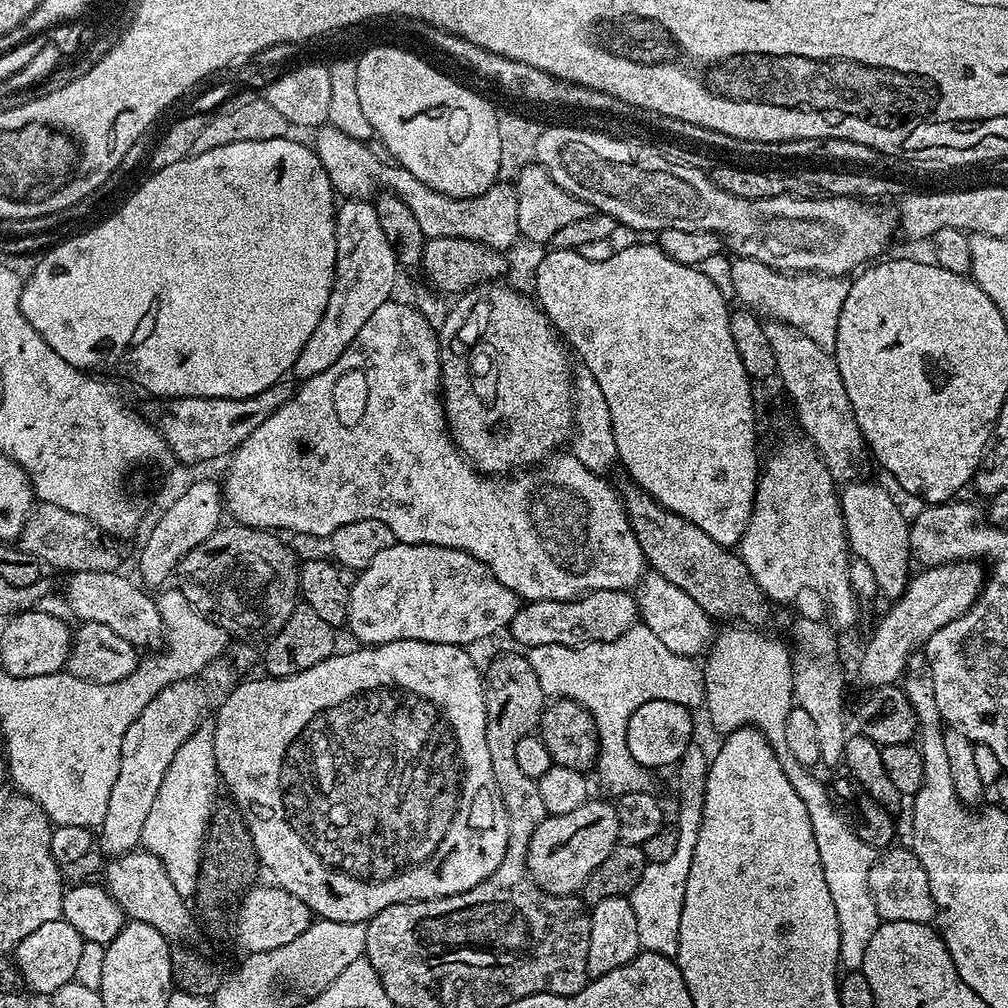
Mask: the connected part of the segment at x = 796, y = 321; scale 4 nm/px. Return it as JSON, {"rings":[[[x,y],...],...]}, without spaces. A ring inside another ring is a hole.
{"rings":[[[745,256],[732,260],[730,278],[734,278],[735,299],[752,310],[764,307],[769,317],[794,326],[806,338],[818,342],[822,350],[835,353],[838,318],[846,302],[849,281],[842,276],[822,276],[818,272],[789,274]]]}

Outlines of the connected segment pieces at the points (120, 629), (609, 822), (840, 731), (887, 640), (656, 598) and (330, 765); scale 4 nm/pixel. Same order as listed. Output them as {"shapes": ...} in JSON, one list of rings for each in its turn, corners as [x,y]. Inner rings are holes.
{"shapes":[[[[119,571],[71,573],[64,588],[64,600],[69,610],[77,616],[77,621],[110,626],[118,638],[126,638],[126,642],[133,644],[137,650],[144,650],[144,647],[152,650],[163,645],[166,633],[156,600],[148,597],[151,595],[135,579],[127,580],[120,575]]],[[[589,799],[567,814],[547,815],[530,840],[527,850],[529,875],[541,889],[555,896],[579,893],[590,874],[619,843],[620,823],[612,803]]],[[[797,619],[797,624],[792,628],[792,640],[794,645],[794,659],[792,662],[792,694],[795,703],[802,710],[806,710],[806,714],[810,714],[810,718],[815,723],[816,732],[818,734],[818,743],[822,754],[820,755],[820,764],[839,765],[844,759],[844,747],[850,735],[848,724],[844,721],[844,672],[840,669],[840,664],[836,661],[836,636],[827,623],[823,624],[823,619],[814,620]]],[[[979,559],[975,560],[950,560],[946,564],[936,564],[932,568],[921,567],[920,573],[913,575],[908,581],[908,586],[899,600],[891,605],[892,609],[881,618],[860,656],[860,680],[864,686],[877,684],[896,684],[904,675],[904,667],[908,664],[908,657],[931,638],[935,632],[942,630],[954,618],[966,614],[973,602],[980,597],[986,579],[986,568]]],[[[648,570],[636,583],[634,595],[639,619],[654,630],[656,637],[666,645],[666,650],[693,658],[703,657],[709,651],[714,639],[713,617],[707,616],[702,606],[698,606],[698,602],[686,594],[686,590],[674,586],[674,582],[662,578],[662,574]]],[[[399,640],[398,642],[386,642],[371,646],[357,647],[357,652],[344,652],[334,654],[326,658],[326,662],[318,662],[318,666],[310,666],[310,670],[302,670],[298,674],[289,676],[268,676],[264,680],[241,679],[236,687],[228,693],[226,699],[221,700],[214,712],[214,758],[220,771],[220,779],[223,787],[228,788],[231,803],[240,809],[244,816],[246,826],[250,830],[250,838],[254,842],[256,859],[273,876],[275,883],[284,888],[294,898],[302,898],[306,906],[321,920],[333,920],[334,922],[358,922],[365,923],[378,915],[386,906],[395,904],[409,904],[411,900],[437,900],[443,896],[453,896],[459,892],[470,890],[478,886],[494,870],[498,870],[498,862],[502,862],[502,854],[506,854],[508,845],[508,819],[500,792],[494,782],[494,770],[490,770],[490,749],[486,747],[486,698],[484,697],[484,678],[481,665],[472,661],[472,656],[467,647],[459,644],[435,644],[434,642],[418,642],[417,640]]]]}

